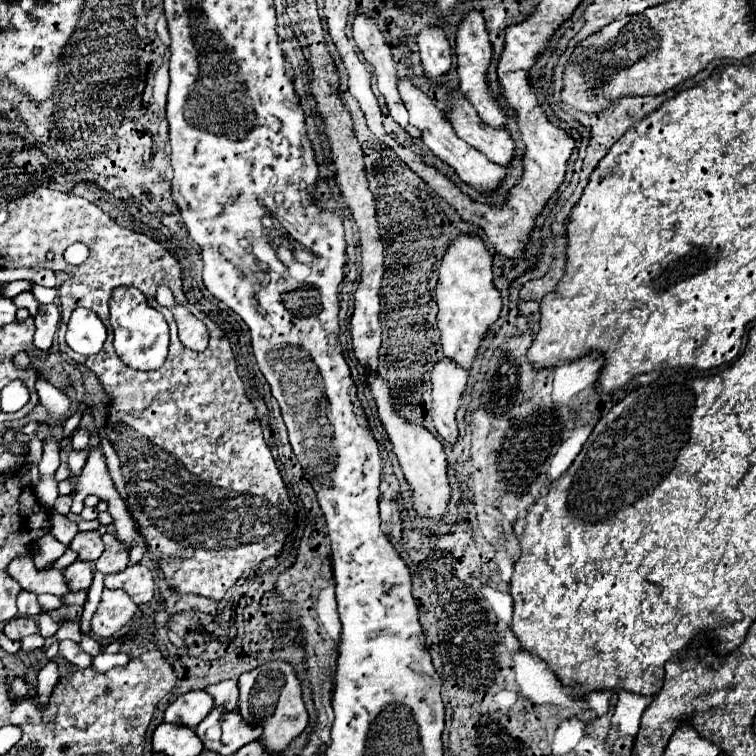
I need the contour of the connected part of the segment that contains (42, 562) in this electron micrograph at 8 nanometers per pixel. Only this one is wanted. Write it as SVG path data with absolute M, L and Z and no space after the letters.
M50 532L46 534L46 538L38 538L34 544L34 564L36 568L44 568L50 562L54 562L56 558L60 558L64 554L66 546L62 542L58 542Z

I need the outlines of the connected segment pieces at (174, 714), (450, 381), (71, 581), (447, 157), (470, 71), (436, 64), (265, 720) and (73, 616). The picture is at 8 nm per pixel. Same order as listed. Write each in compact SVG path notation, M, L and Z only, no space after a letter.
M194 690L178 696L166 710L164 710L164 722L178 724L186 728L196 728L208 712L214 708L212 698L204 690Z
M446 356L436 360L430 372L432 386L430 416L434 420L438 434L450 444L454 444L458 438L456 412L460 408L460 396L462 390L466 388L466 380L468 380L466 370Z
M76 560L74 564L70 564L64 570L64 578L66 578L66 584L68 584L70 592L88 590L90 584L92 584L92 574L94 574L94 566L88 564L88 562Z
M402 76L400 80L398 80L398 92L400 92L400 98L402 98L402 102L404 102L404 106L406 106L406 110L408 110L408 114L410 114L410 124L414 126L414 128L418 128L420 130L420 138L422 138L422 142L440 158L440 160L444 160L446 164L450 164L458 174L460 174L460 178L466 182L466 184L470 184L470 186L474 186L476 190L480 190L480 192L492 192L496 186L498 186L498 182L504 178L504 168L502 166L498 166L498 164L492 164L482 152L478 152L476 148L472 148L468 142L464 142L462 138L458 138L456 136L456 132L454 132L454 128L450 126L450 122L448 122L448 118L436 108L436 104L434 104L434 100L426 94L426 92L422 92L422 88L418 86L418 84L414 84L414 76Z
M468 10L462 18L462 22L458 24L458 32L456 32L456 58L458 58L460 92L476 108L476 112L480 114L480 118L484 118L484 122L504 128L504 124L506 124L504 110L490 96L488 84L486 84L486 68L488 68L490 56L492 56L492 46L490 46L490 40L488 40L488 32L484 28L484 18L478 10Z
M440 26L422 28L416 34L416 44L418 44L418 54L420 54L426 76L436 78L448 72L452 64L452 52L450 52L446 34Z
M266 662L238 678L238 712L248 724L260 724L260 744L266 752L282 752L308 724L300 680L286 662Z
M60 606L58 610L48 612L48 614L50 614L52 620L58 622L58 624L64 624L64 622L80 622L82 608L80 608L80 606Z

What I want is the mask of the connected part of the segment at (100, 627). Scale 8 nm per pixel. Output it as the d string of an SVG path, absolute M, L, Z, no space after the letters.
M104 588L98 610L92 618L92 632L106 638L116 634L136 612L136 604L126 592Z

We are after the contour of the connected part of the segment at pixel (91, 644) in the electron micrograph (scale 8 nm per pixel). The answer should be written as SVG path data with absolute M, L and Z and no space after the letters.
M80 632L80 636L82 636L80 646L82 646L82 650L84 650L86 654L90 654L90 656L94 658L94 656L98 656L98 654L102 652L102 646L100 646L94 638L90 638L90 636L88 636L88 634L84 634L84 632Z

